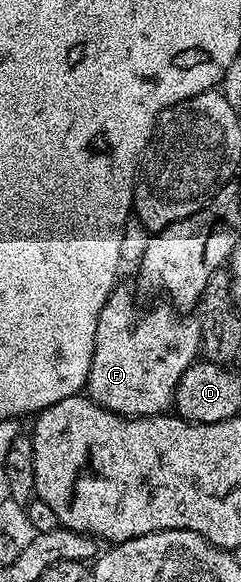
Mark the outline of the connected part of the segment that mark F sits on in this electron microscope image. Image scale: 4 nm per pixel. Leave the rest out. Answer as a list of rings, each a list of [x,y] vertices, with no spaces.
[[[115,287],[101,306],[85,392],[102,408],[124,418],[162,416],[174,405],[179,379],[200,355],[200,325],[179,324],[180,313],[167,302],[138,316],[134,294],[123,287]]]

